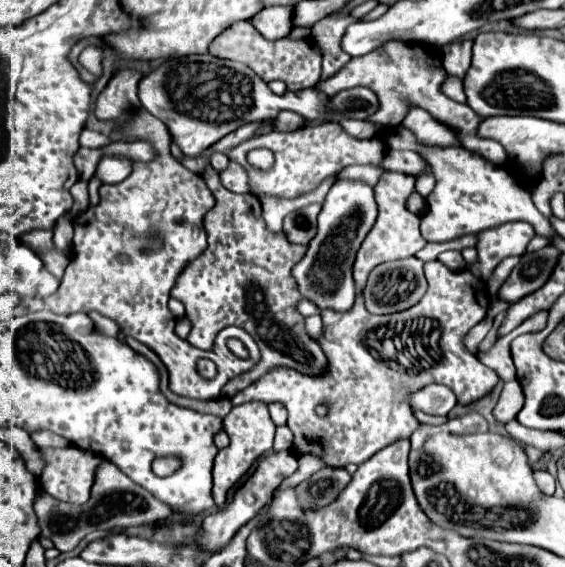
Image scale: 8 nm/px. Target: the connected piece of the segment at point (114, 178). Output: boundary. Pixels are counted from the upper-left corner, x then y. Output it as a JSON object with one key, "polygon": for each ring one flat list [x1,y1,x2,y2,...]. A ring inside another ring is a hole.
{"polygon":[[114,155,114,157,102,157,96,169,96,175,102,183,120,183,124,181,130,171,132,171,132,159,124,155]]}

